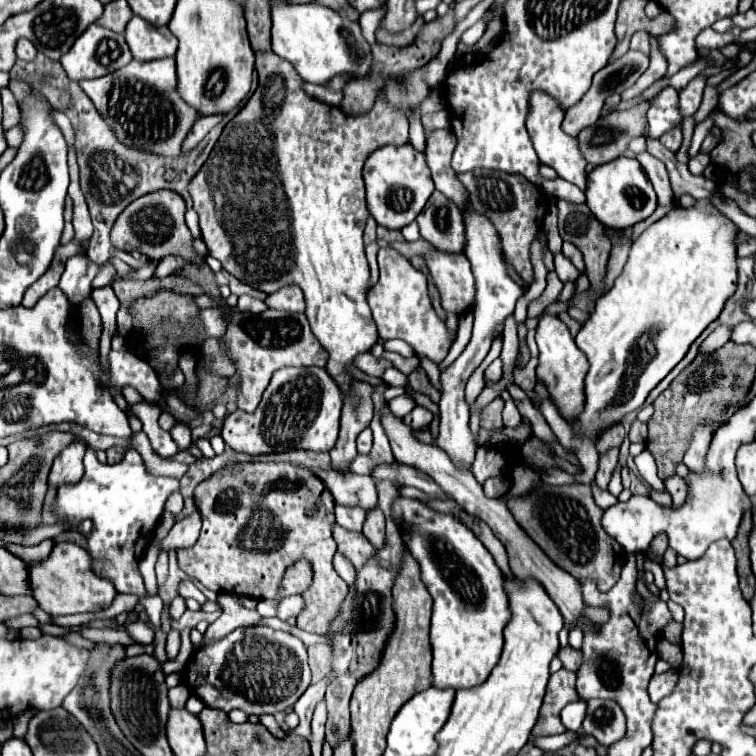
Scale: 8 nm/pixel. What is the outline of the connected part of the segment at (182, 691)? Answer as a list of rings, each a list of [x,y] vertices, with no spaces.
[[[177,685],[173,689],[169,689],[169,701],[171,701],[171,707],[183,707],[183,703],[187,701],[189,697],[189,689],[183,687],[183,685]]]

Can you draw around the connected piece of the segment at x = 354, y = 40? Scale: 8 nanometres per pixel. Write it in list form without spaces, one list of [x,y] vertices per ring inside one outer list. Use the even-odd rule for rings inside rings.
[[[271,3],[271,47],[287,59],[307,83],[325,85],[339,73],[365,77],[371,67],[371,47],[361,35],[357,21],[351,21],[321,3]]]

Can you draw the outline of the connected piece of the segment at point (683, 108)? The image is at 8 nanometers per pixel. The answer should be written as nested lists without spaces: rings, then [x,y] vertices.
[[[697,75],[695,79],[689,81],[689,85],[685,89],[679,91],[679,113],[681,113],[681,117],[691,117],[699,109],[705,83],[707,83],[707,75]]]

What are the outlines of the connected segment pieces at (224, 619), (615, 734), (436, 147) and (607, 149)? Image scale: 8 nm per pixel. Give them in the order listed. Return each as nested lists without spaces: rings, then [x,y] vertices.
[[[217,595],[217,603],[221,605],[223,615],[207,627],[207,631],[203,635],[203,643],[201,643],[203,647],[213,643],[213,641],[223,639],[229,631],[233,631],[237,627],[249,627],[249,625],[255,625],[259,621],[257,611],[243,607],[239,603],[237,595]]]
[[[589,699],[583,731],[593,735],[601,745],[609,747],[625,735],[623,709],[611,699]]]
[[[437,129],[433,133],[427,133],[425,159],[431,169],[435,189],[463,209],[467,193],[465,187],[459,183],[455,171],[451,169],[453,149],[455,149],[455,135],[451,135],[451,129]]]
[[[649,103],[627,111],[613,111],[591,127],[585,127],[577,137],[579,151],[583,153],[585,161],[593,167],[599,167],[623,155],[627,143],[633,137],[643,135],[647,107]]]

